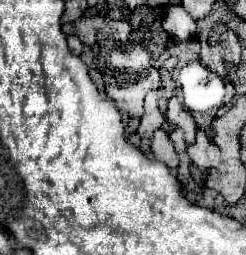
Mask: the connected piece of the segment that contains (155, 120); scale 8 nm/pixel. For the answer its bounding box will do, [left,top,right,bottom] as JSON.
[138,93,164,139]

